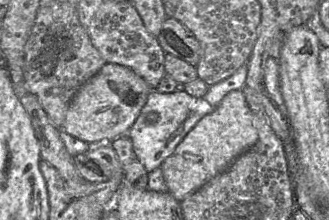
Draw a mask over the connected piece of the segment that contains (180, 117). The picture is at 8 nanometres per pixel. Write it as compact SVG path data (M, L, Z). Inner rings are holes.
M243 64L234 74L228 78L208 87L204 98L188 95L178 87L172 93L160 93L151 91L141 112L131 126L127 135L132 141L133 151L136 158L142 163L148 172L147 189L155 192L166 192L167 186L160 169L164 160L172 154L176 146L183 140L187 133L204 116L213 112L221 100L231 91L242 90L248 74L247 64ZM155 112L157 121L148 123L147 114Z

